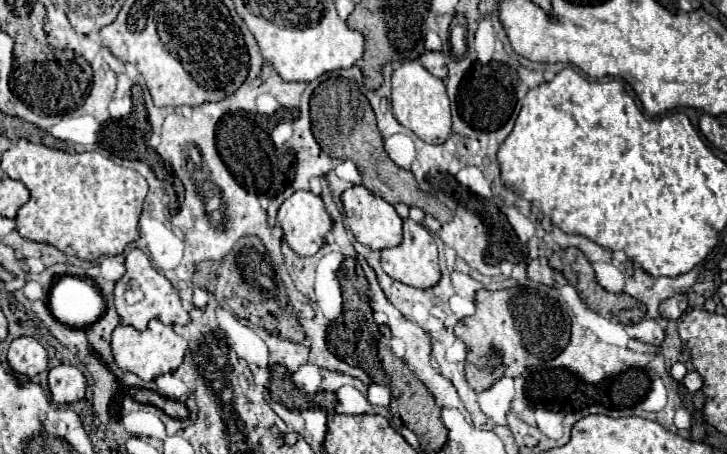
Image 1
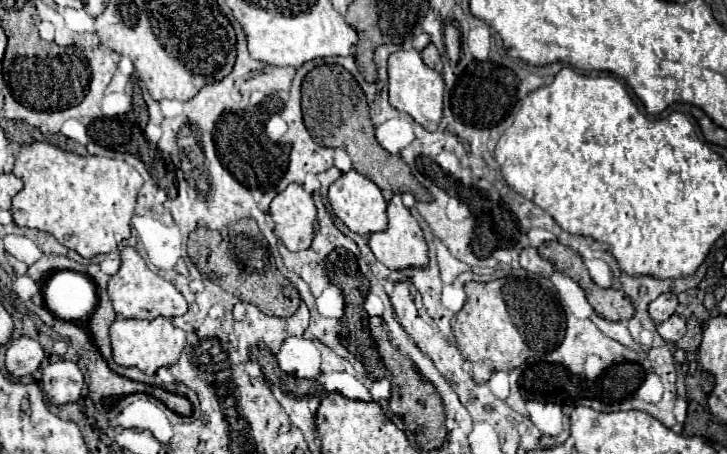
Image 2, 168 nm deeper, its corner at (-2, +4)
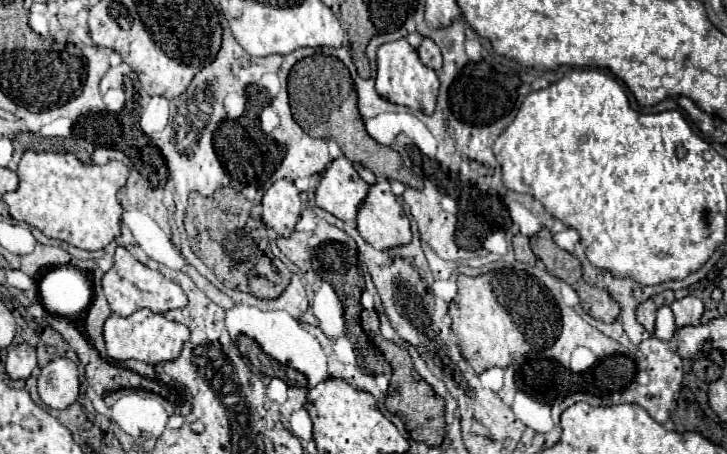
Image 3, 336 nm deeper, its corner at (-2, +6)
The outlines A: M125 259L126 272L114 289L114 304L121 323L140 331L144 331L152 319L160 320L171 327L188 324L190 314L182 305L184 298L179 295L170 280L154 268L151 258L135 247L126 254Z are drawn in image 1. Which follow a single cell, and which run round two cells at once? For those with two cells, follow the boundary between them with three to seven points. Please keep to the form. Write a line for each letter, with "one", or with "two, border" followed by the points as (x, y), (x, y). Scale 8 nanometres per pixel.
A: one

